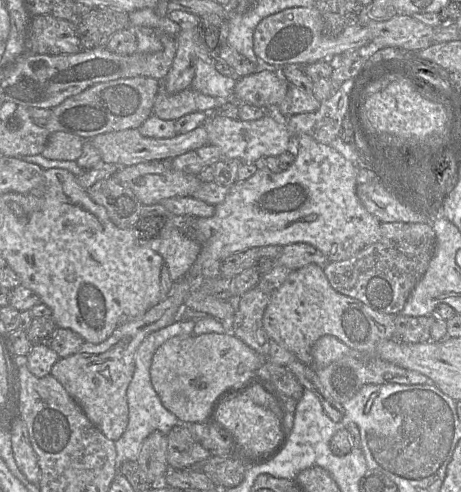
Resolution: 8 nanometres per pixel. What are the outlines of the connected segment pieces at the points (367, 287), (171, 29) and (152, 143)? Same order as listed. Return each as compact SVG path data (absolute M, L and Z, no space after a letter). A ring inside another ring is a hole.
M432 221L425 223L388 222L380 225L380 239L349 259L329 262L324 273L339 293L357 299L368 307L397 315L426 272L436 248Z
M145 8L129 13L129 27L136 35L137 53L155 53L163 49L160 34L176 36L181 26L168 16L159 17L154 9Z
M200 125L188 133L176 134L174 137L167 139L145 137L140 134L138 129L132 128L99 134L90 140L100 152L103 163L128 167L151 161L170 161L188 151L208 144L208 135L205 126Z

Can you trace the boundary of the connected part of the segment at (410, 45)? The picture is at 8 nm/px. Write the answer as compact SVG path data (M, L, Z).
M397 14L388 21L368 21L372 33L371 42L359 48L359 56L365 59L384 47L397 47L410 52L428 48L433 44L435 28L428 26L412 16Z

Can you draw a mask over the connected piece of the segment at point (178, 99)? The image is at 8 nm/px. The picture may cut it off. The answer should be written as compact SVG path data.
M161 81L161 86L154 101L153 114L162 120L176 121L182 116L194 112L205 112L208 114L208 112L219 108L222 105L222 102L223 100L202 94L191 88L187 88L177 94L169 94L165 90L164 86L162 86L162 81Z

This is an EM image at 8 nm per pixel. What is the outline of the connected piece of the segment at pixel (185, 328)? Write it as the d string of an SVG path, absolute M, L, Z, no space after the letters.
M192 319L177 320L175 323L149 334L136 349L135 369L126 390L128 403L128 424L122 436L114 442L116 449L116 475L120 473L120 467L124 462L137 461L141 445L151 433L159 431L162 434L167 435L174 426L184 424L162 405L151 383L150 367L153 355L157 348L171 337L193 334L195 321L196 320Z

